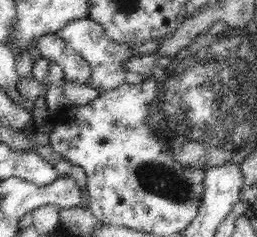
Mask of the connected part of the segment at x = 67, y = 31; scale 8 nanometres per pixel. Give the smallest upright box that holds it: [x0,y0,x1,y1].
[57,17,137,93]

